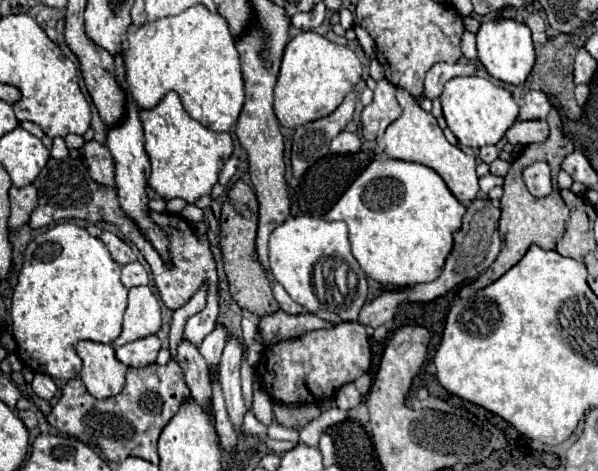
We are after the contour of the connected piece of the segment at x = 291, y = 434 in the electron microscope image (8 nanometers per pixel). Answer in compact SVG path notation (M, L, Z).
M273 424L273 434L271 434L271 438L297 442L297 440L299 440L299 430L297 430L297 428L281 428L281 424Z

